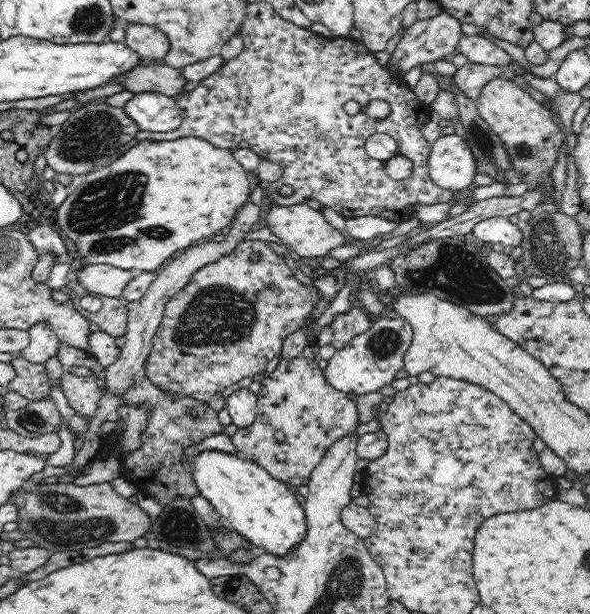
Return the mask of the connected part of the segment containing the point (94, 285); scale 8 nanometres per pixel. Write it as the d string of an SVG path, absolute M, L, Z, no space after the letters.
M108 263L88 265L72 276L79 278L79 285L91 295L121 298L123 289L136 276L136 271L121 269Z

